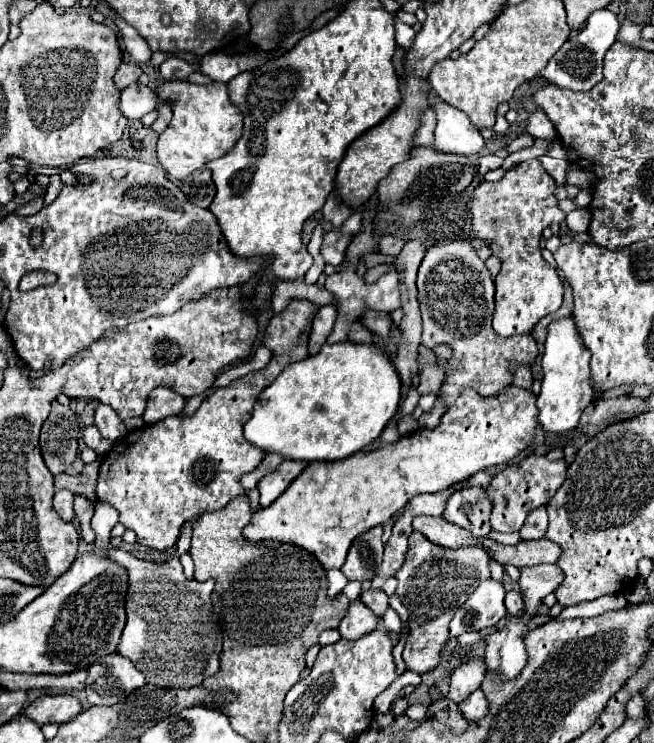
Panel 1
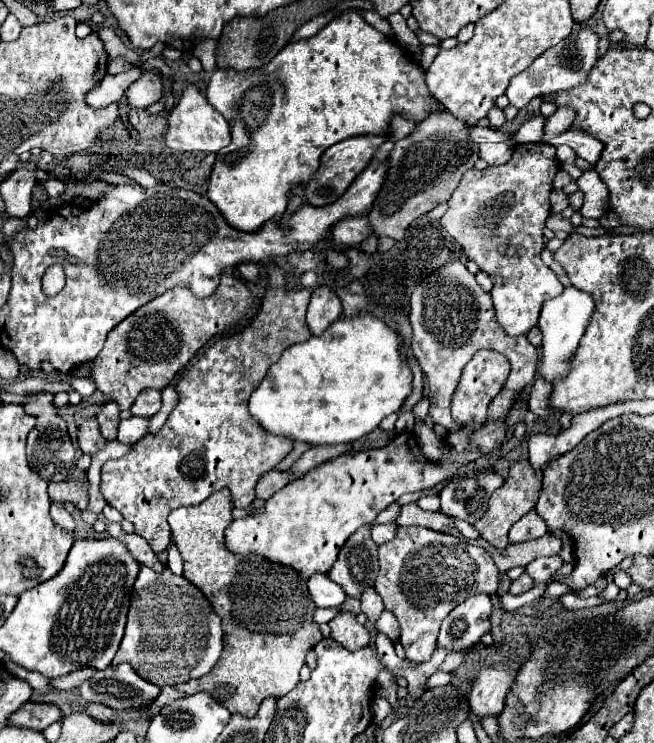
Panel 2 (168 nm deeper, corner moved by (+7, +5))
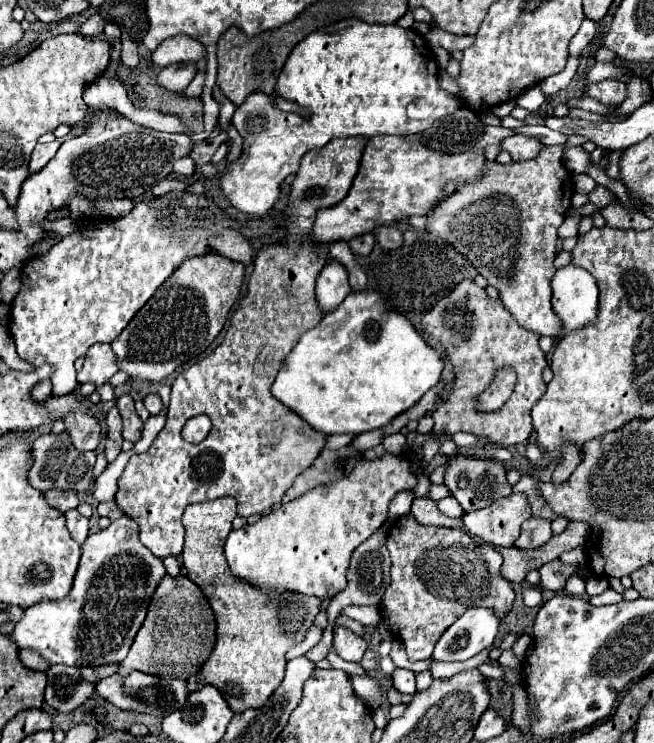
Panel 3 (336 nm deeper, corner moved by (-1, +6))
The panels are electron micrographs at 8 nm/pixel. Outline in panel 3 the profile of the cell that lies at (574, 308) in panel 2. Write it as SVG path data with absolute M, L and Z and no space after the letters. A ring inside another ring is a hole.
M568 264L552 278L552 308L562 322L556 340L592 324L598 316L596 280L578 266Z

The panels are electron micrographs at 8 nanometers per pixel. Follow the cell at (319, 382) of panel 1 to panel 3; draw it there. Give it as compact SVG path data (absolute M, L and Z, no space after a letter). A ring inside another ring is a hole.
M362 290L350 292L334 312L326 314L316 328L298 340L270 390L276 400L284 402L284 406L322 434L362 434L388 424L412 408L440 380L442 368L442 356L424 342L404 316L392 314L378 294Z

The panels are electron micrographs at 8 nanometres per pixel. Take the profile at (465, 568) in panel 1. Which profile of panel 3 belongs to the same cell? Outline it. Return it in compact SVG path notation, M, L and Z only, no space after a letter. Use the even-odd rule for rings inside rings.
M400 516L388 532L386 546L392 558L392 572L390 572L392 582L388 584L382 596L380 612L384 620L388 620L392 636L402 640L402 644L406 646L410 662L430 658L434 652L436 640L440 638L440 632L452 626L454 620L460 614L464 614L468 608L488 606L488 608L494 608L500 618L512 608L514 590L512 590L512 584L500 572L502 554L494 546L486 546L484 542L478 542L464 530L422 526L412 516Z

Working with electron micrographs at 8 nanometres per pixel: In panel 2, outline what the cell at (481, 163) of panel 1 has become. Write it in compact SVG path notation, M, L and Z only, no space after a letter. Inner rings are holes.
M482 143L480 157L484 161L488 161L490 165L506 163L512 157L512 145L508 145L508 143Z

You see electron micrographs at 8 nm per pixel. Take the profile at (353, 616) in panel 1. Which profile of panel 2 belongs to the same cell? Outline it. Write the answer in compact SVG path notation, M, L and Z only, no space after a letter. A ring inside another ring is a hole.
M338 613L330 623L330 637L348 651L358 651L370 643L370 633L352 613Z

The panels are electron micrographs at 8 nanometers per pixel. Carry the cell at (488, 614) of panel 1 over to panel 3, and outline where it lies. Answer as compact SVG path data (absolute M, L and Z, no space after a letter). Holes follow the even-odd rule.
M468 608L438 640L432 658L446 662L460 662L476 656L494 644L500 618L492 608Z

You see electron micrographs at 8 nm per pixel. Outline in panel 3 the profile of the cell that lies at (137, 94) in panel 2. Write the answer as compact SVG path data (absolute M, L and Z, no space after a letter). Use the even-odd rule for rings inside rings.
M182 62L182 64L172 64L160 70L156 76L156 82L168 90L168 92L182 92L192 78L196 76L196 64L194 62Z

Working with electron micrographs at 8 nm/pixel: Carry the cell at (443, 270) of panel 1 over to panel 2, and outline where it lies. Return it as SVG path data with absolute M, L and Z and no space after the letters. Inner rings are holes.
M452 261L440 269L440 273L432 273L420 289L412 293L412 351L418 359L424 375L428 377L428 399L430 399L430 417L434 423L444 425L448 431L460 431L460 423L452 421L450 401L460 381L464 365L470 357L480 349L492 349L502 353L510 363L510 381L506 381L500 395L496 395L490 403L490 413L486 421L502 421L508 415L508 409L522 401L522 391L528 383L534 381L538 351L534 345L528 345L526 335L510 337L498 325L490 293L484 293L476 283L474 275L464 267L462 261Z

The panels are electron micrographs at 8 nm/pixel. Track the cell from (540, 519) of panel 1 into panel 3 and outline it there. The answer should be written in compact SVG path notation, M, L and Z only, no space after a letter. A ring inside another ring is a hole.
M528 518L522 524L522 532L520 538L516 540L516 548L538 548L542 544L546 544L552 538L552 530L550 530L550 522L544 518Z

